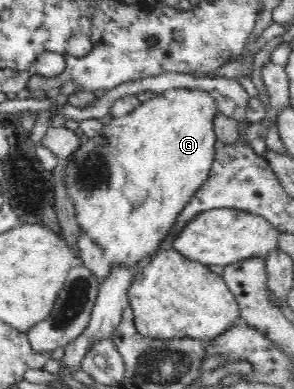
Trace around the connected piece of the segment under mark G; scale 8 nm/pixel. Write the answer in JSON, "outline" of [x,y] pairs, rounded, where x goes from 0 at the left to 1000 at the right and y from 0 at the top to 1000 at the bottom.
{"outline":[[[588,226],[568,231],[561,242],[524,242],[507,262],[476,265],[452,288],[439,288],[418,303],[388,303],[378,293],[364,298],[371,319],[354,319],[340,337],[340,350],[282,357],[262,391],[248,391],[241,409],[228,414],[228,488],[248,532],[255,532],[255,563],[269,586],[289,589],[296,604],[323,620],[323,630],[350,645],[357,663],[378,671],[378,684],[412,681],[412,686],[449,686],[466,681],[463,674],[486,668],[507,656],[527,658],[531,638],[551,617],[582,596],[605,568],[609,550],[619,548],[622,532],[650,519],[670,488],[704,465],[724,411],[731,411],[731,365],[741,355],[731,342],[728,311],[738,293],[748,293],[741,267],[724,247],[680,237],[677,231],[639,231],[636,226]]]}

